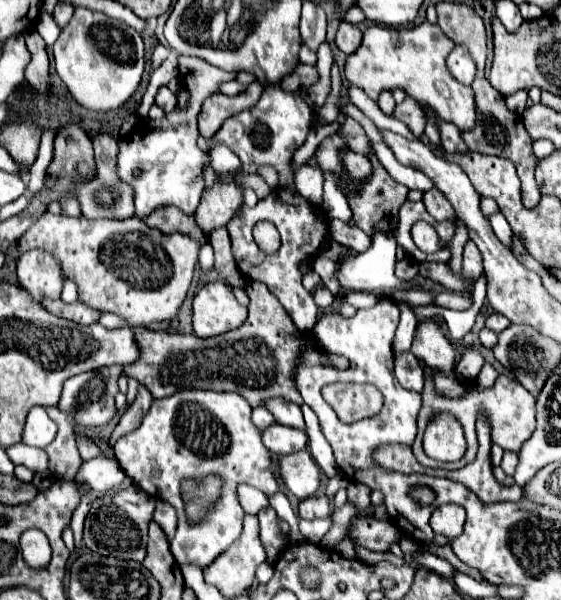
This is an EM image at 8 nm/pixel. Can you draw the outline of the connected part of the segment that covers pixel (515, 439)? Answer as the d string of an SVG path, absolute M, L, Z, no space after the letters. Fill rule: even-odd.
M432 376L426 378L426 386L424 386L424 392L422 392L422 398L424 398L424 404L422 404L422 410L420 410L420 416L417 418L417 434L414 444L412 444L412 450L414 450L414 456L416 460L426 467L430 468L444 468L446 470L458 470L466 464L470 464L474 458L476 458L476 450L478 450L478 442L476 442L476 420L480 414L486 416L488 424L490 424L490 436L492 436L492 442L502 446L504 450L512 450L512 452L520 452L522 444L532 436L534 428L536 428L536 396L532 396L520 382L512 380L510 376L498 376L496 384L488 390L476 390L474 384L466 384L466 396L460 400L460 398L446 398L446 396L438 396L434 392L434 384L432 384ZM436 414L452 414L458 422L462 422L462 428L464 428L464 436L468 440L468 460L458 460L458 462L438 462L434 460L424 452L422 448L422 436L424 436L424 430L428 426L428 422L436 416Z

